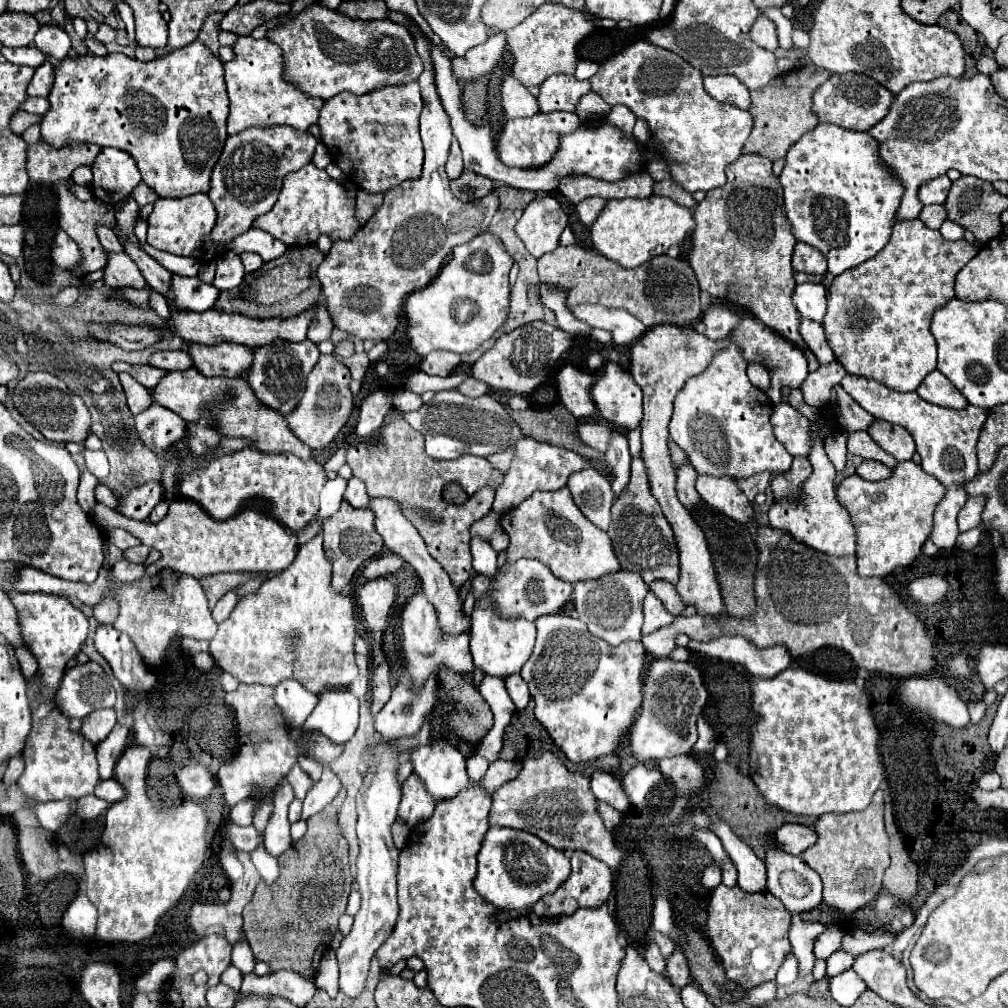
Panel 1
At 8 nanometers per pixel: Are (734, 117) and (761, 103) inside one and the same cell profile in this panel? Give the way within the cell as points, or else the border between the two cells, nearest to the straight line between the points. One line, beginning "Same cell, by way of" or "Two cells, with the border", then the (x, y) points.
Two cells, with the border (743, 153), (744, 144), (746, 143), (746, 140), (748, 140), (748, 138), (750, 137), (754, 125), (753, 116), (749, 110)

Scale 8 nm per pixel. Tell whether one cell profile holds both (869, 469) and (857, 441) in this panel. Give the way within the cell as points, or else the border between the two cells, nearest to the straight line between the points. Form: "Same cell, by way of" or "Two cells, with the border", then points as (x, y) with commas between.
Two cells, with the border (864, 459), (877, 460), (878, 462), (882, 462), (882, 464), (885, 464), (886, 466), (888, 466), (888, 468), (891, 469)

